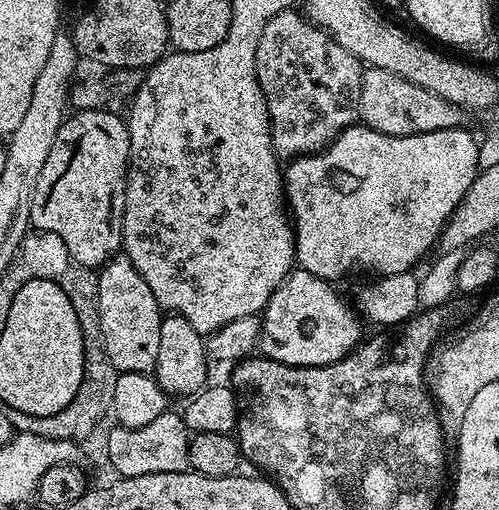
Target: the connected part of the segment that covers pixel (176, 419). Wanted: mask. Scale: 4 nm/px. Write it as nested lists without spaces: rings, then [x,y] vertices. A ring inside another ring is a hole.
[[[165,411],[157,415],[152,423],[144,427],[126,427],[118,425],[108,435],[108,449],[106,461],[115,469],[118,477],[135,477],[136,475],[160,475],[161,473],[184,473],[190,469],[189,445],[192,438],[190,428],[184,423],[181,412]]]

